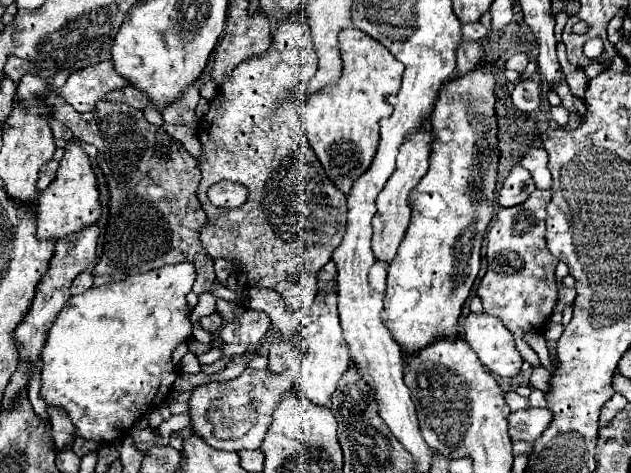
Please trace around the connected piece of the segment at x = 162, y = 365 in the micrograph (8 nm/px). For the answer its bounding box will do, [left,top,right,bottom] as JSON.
[41,262,195,440]

